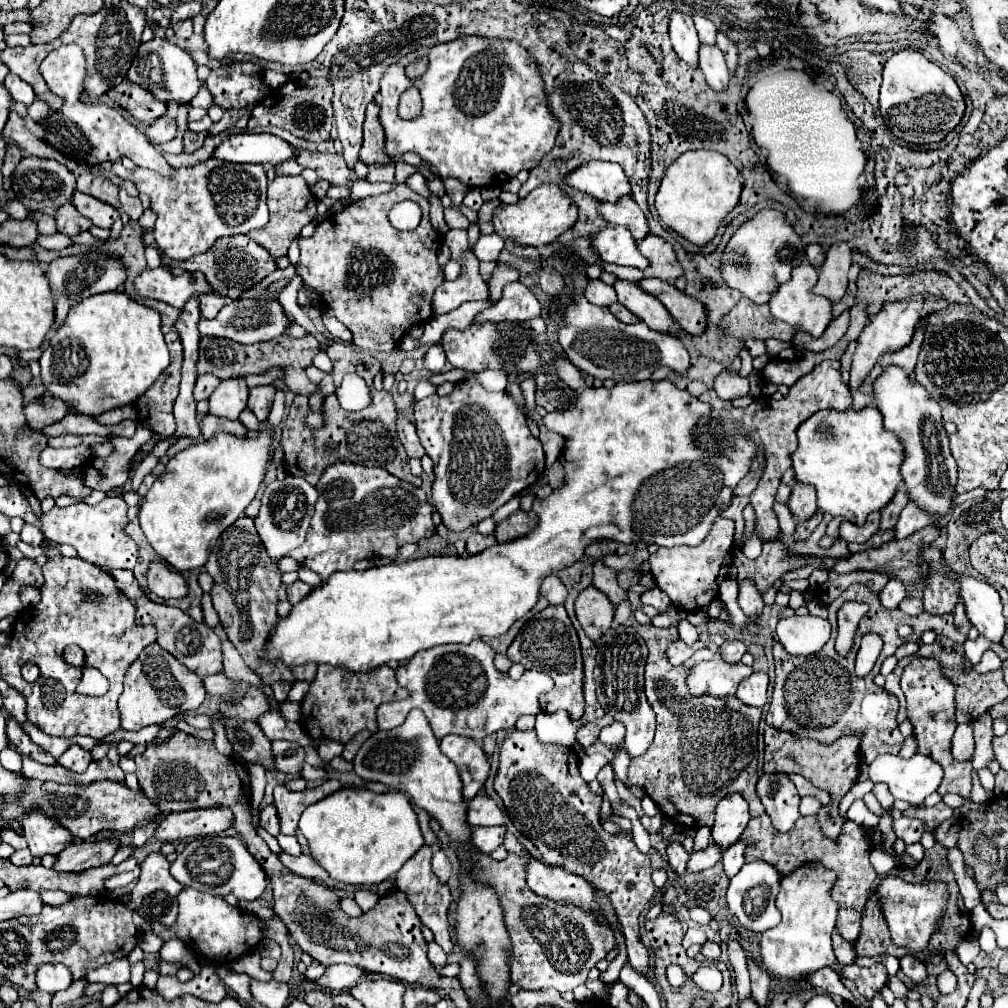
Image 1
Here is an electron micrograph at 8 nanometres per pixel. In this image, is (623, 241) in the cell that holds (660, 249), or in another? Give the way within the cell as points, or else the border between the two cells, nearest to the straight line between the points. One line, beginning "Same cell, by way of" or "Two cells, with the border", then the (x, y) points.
Two cells, with the border (600, 261), (639, 270), (647, 269), (650, 266), (650, 260), (639, 252), (638, 243)

